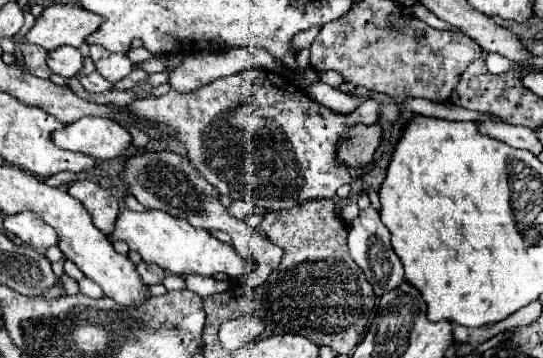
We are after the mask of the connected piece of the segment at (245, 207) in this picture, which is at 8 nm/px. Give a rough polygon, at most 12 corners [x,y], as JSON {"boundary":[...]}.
{"boundary":[[233,201],[227,209],[233,217],[247,219],[253,205],[245,201]]}

